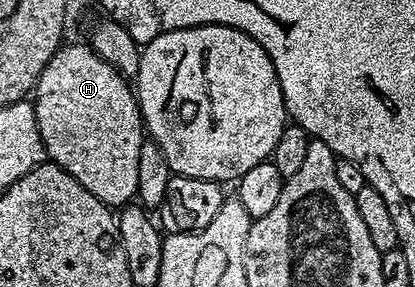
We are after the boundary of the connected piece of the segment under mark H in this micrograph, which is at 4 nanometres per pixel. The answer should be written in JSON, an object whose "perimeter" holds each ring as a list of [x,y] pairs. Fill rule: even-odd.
{"perimeter":[[[64,43],[55,51],[53,58],[49,58],[45,70],[41,70],[33,93],[35,121],[50,163],[64,168],[102,204],[119,210],[136,199],[138,159],[145,141],[143,115],[139,113],[139,102],[128,77],[105,62],[105,58],[96,54],[94,48],[83,44]]]}

